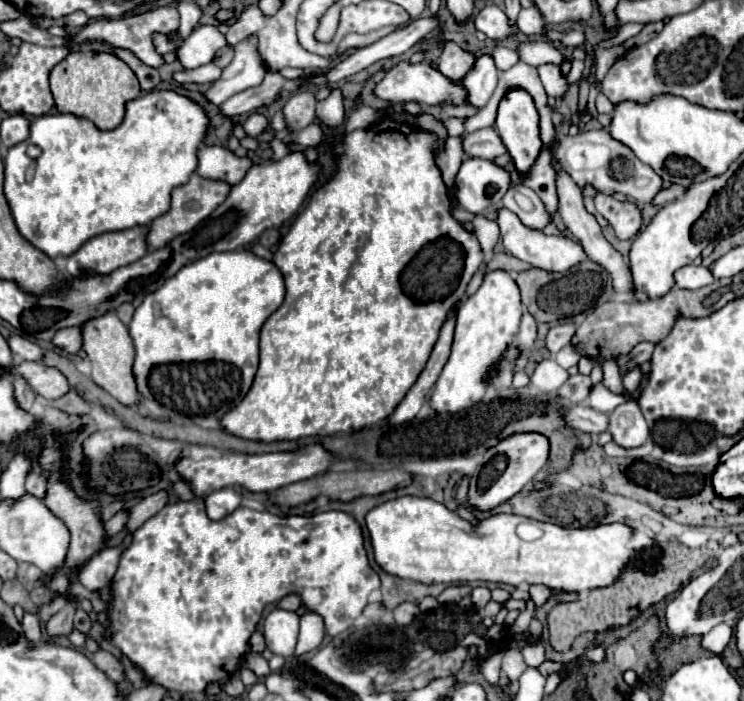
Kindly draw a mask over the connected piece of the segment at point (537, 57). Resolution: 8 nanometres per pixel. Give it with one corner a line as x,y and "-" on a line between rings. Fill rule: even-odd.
543,40
517,42
515,52
519,54
519,60
529,66
541,66
541,64
561,66
567,60
563,52
559,52
551,42
543,42

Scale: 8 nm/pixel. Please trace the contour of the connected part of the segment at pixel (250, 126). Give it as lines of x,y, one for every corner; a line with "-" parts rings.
253,112
247,120
245,120
245,134
247,138
257,138
259,134
263,134
269,126
269,120
261,114
261,112

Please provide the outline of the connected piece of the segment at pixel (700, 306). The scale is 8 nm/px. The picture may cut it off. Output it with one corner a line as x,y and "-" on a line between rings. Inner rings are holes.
713,282
701,290
679,290
673,288
669,294
655,298
655,300
645,300
645,302
609,302
601,308
597,308
599,318
595,318
591,322
591,328
585,328
585,320
581,326
577,326
575,336
571,338
571,344
583,354
589,356
591,360
613,360
621,354
627,354
633,346
637,346
639,342
659,342
663,340
669,330
675,324
677,316
685,316
685,318
703,318
717,311
717,303
712,306
705,306
707,298
711,298
711,294
721,288
721,282

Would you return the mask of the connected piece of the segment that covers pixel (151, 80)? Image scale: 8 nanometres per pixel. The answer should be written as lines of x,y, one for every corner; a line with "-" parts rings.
115,48
113,52
115,52
115,54
117,54
117,56
135,72
135,76
137,76
137,80
139,80
143,92
151,92
151,90
159,84
159,72
157,72
157,68
145,66
143,62
139,62
139,60
137,60
131,52
127,52
127,50

